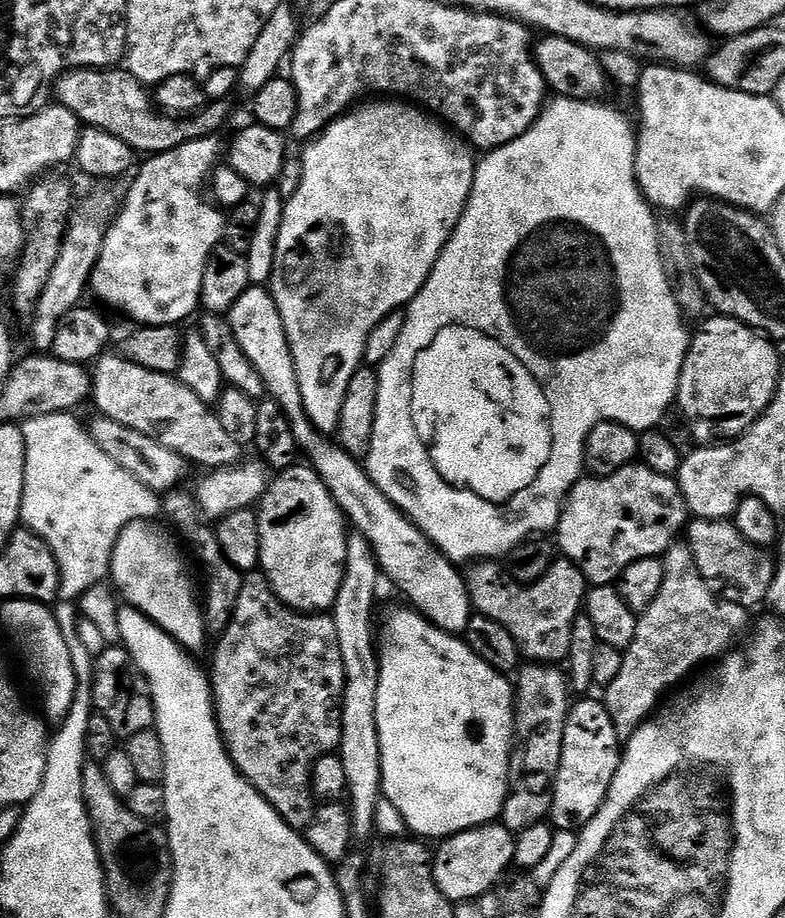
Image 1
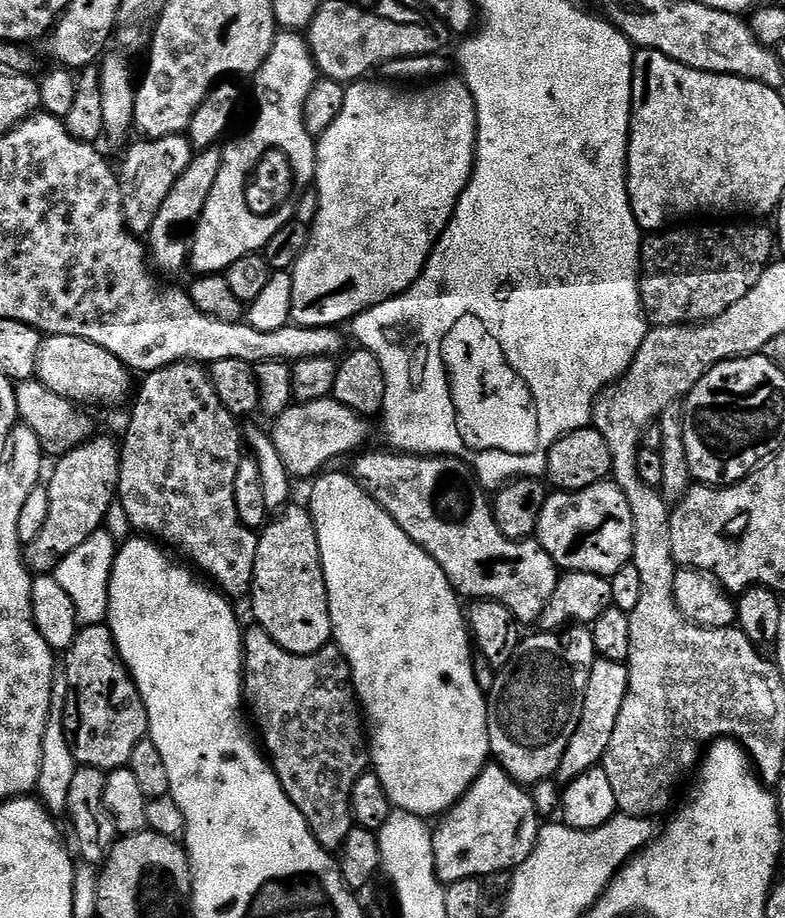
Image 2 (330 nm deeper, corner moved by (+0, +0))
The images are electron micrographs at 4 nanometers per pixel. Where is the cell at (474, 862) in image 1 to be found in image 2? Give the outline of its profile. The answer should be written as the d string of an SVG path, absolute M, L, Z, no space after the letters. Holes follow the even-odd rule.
M495 762L481 770L471 788L448 809L440 822L432 832L432 853L436 875L445 885L459 880L491 878L519 868L532 855L542 827L531 791L517 784L512 775Z

